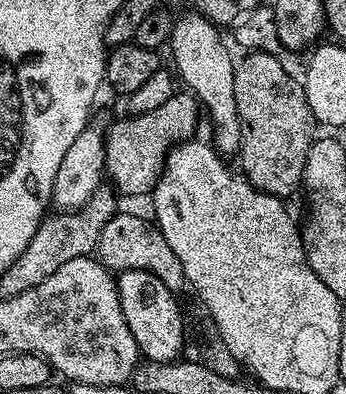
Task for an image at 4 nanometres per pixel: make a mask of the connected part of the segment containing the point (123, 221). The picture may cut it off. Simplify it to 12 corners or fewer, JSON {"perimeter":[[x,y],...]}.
{"perimeter":[[119,211],[96,257],[115,274],[148,271],[164,287],[188,285],[157,224]]}

